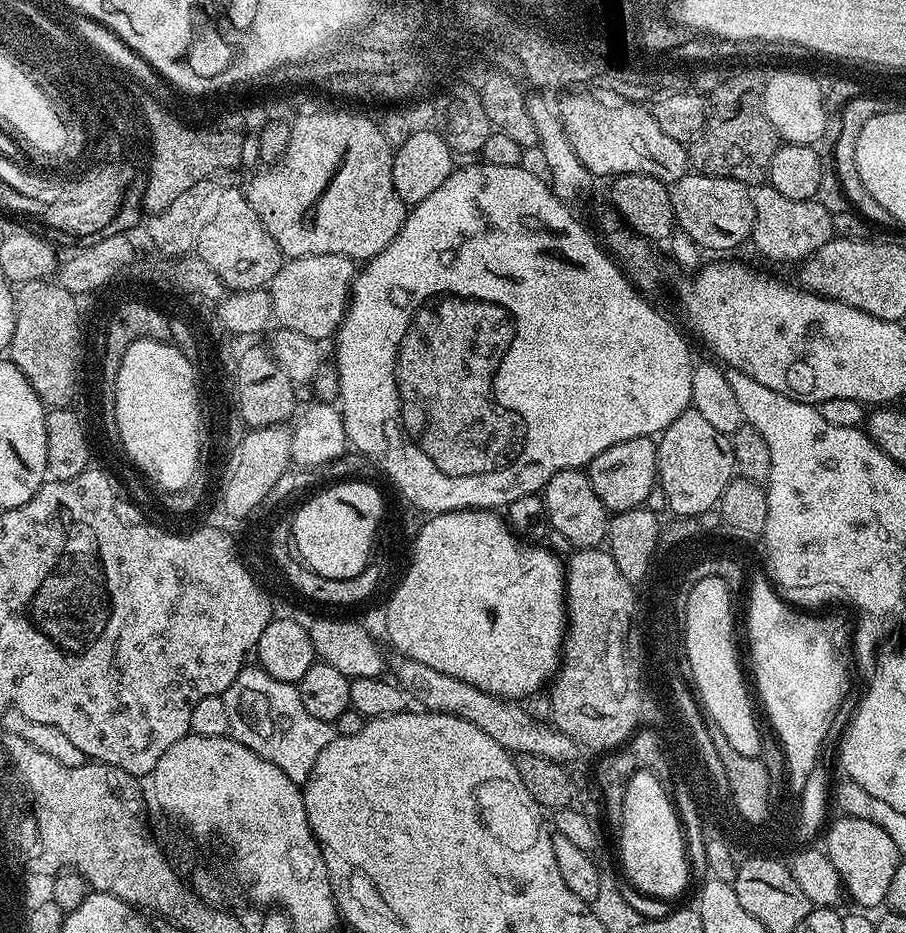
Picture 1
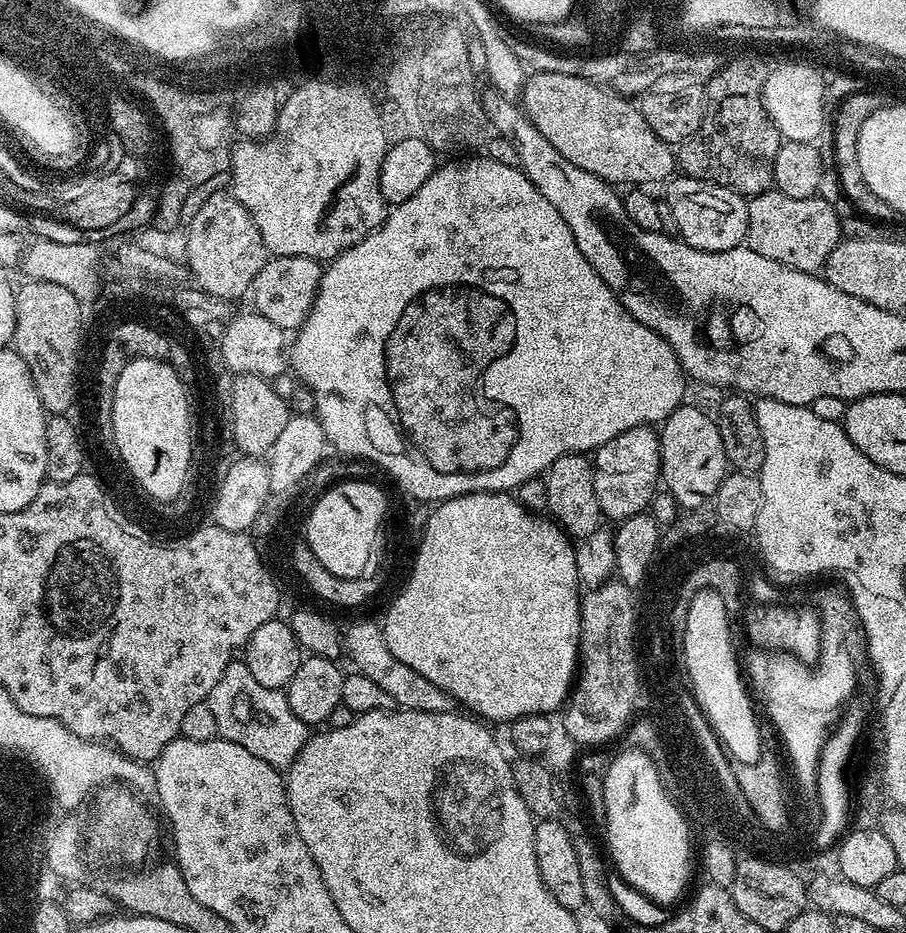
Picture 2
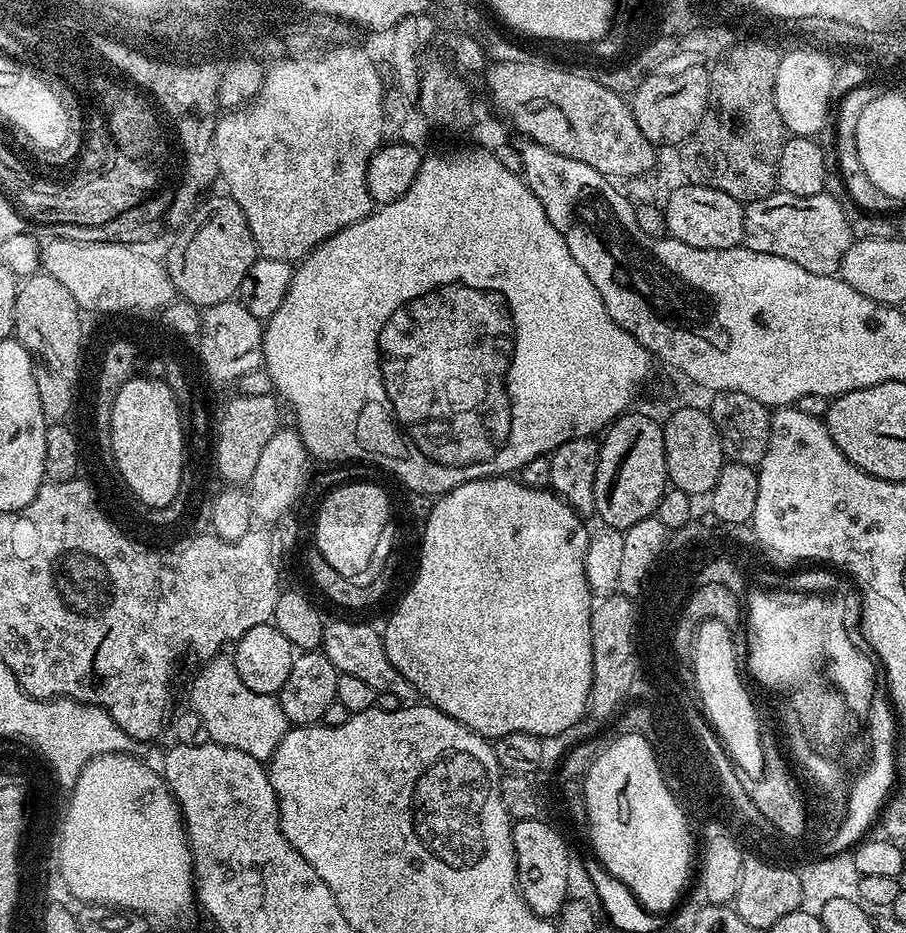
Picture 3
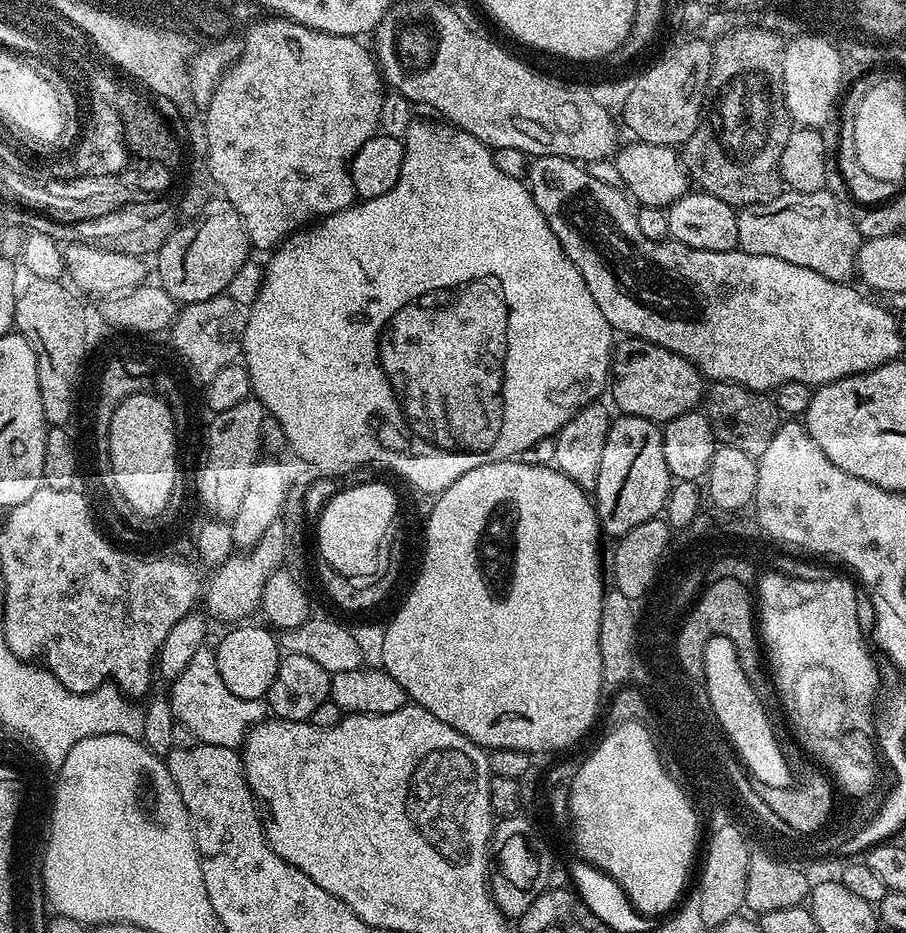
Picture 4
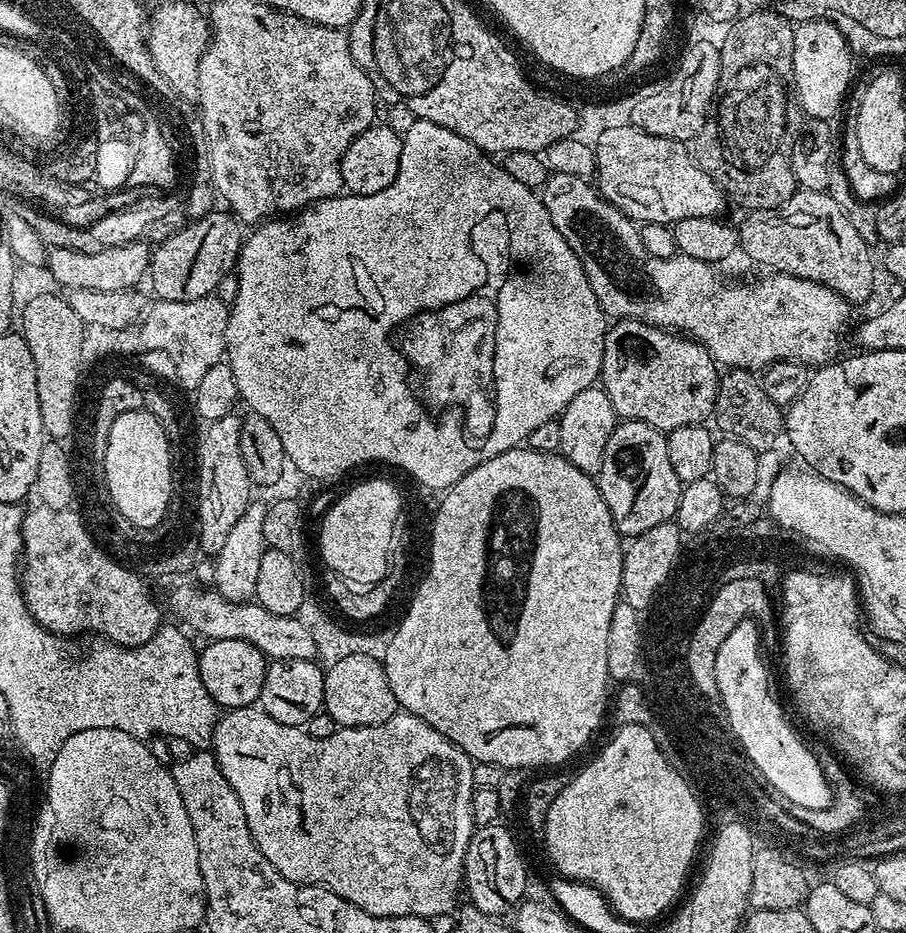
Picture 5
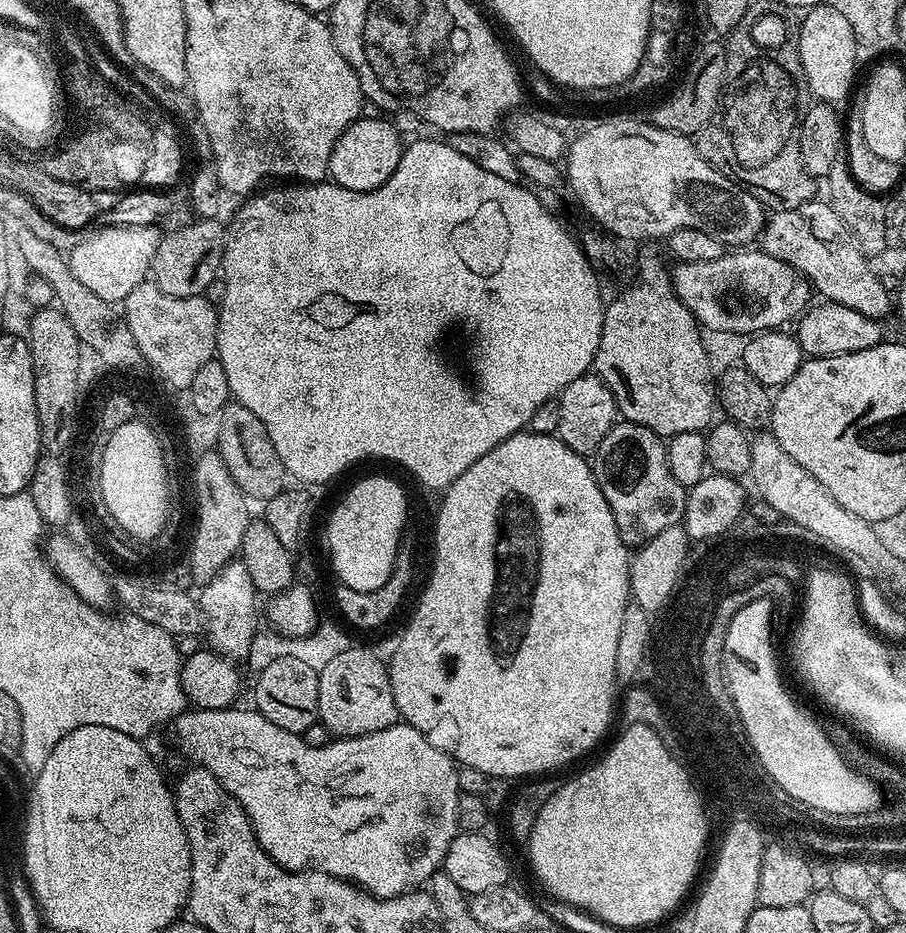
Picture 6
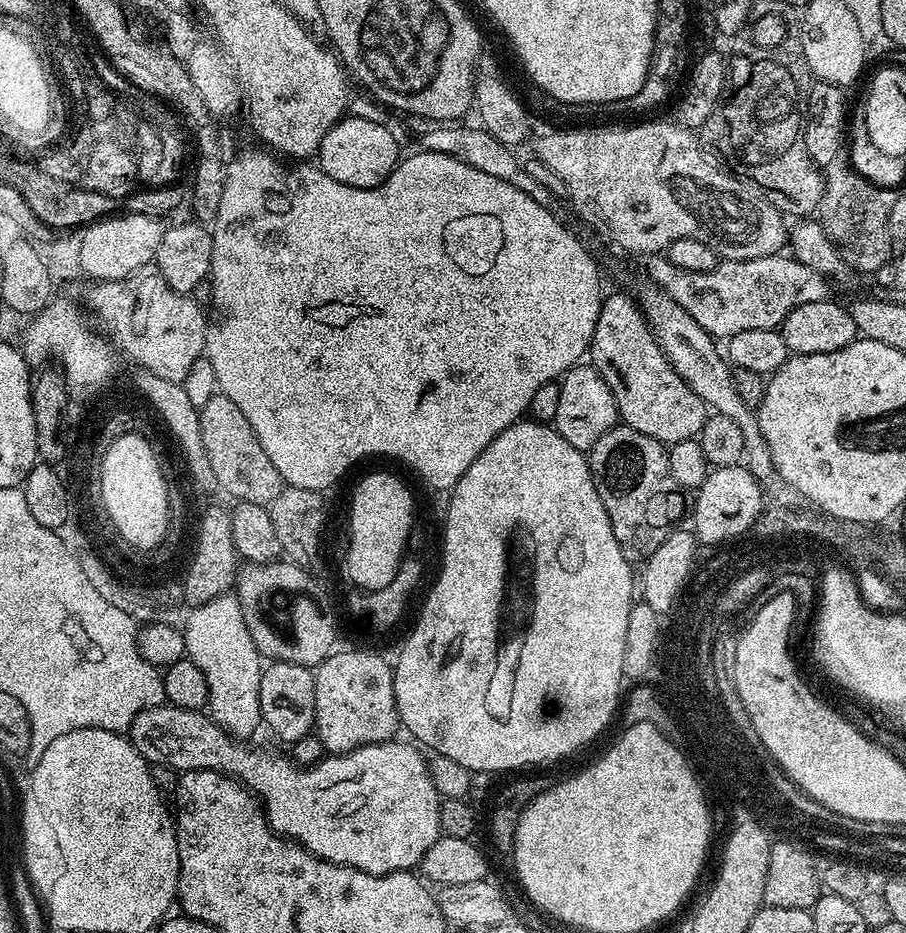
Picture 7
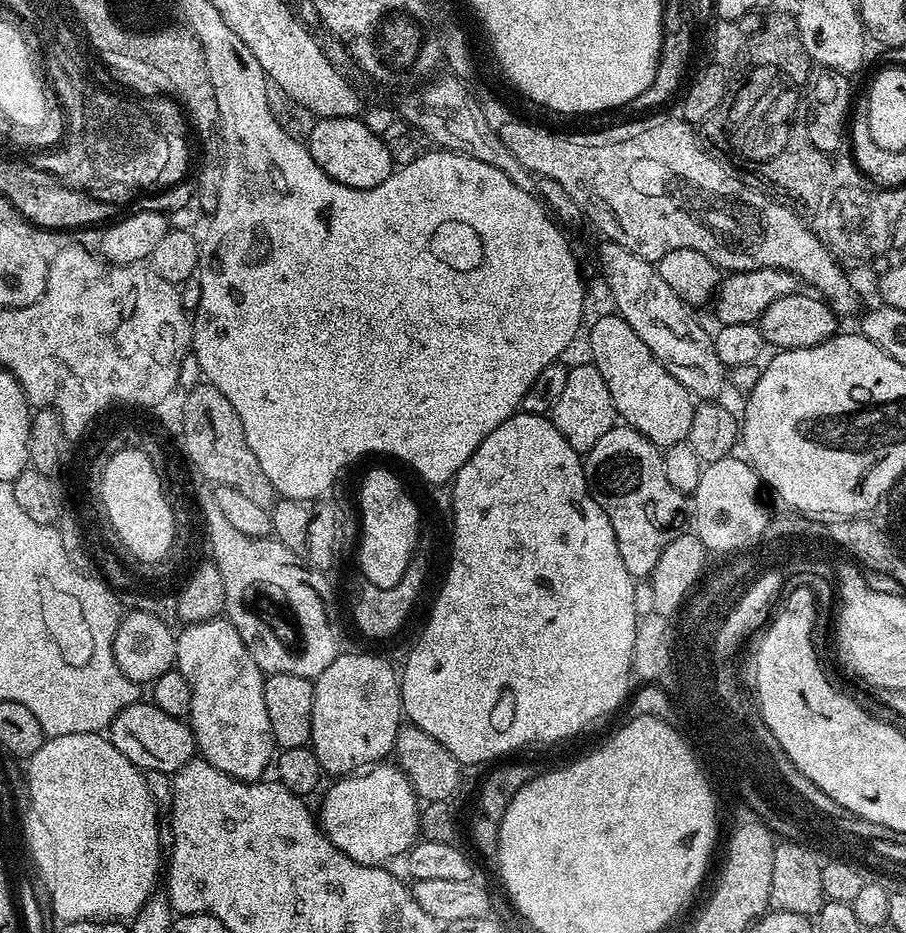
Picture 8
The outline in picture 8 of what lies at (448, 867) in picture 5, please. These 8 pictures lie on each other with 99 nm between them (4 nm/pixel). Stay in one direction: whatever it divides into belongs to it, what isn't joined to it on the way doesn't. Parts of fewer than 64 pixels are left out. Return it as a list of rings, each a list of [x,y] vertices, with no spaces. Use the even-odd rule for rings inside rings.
[[[151,702],[126,706],[126,710],[118,713],[108,725],[106,735],[109,742],[118,746],[121,754],[126,754],[126,758],[130,758],[130,762],[134,762],[134,766],[145,773],[175,774],[182,766],[190,763],[198,752],[191,723],[179,716],[166,714],[166,710]],[[395,763],[374,764],[331,783],[320,816],[318,812],[318,823],[342,854],[359,864],[384,866],[395,856],[403,857],[416,843],[422,804],[407,774]]]

